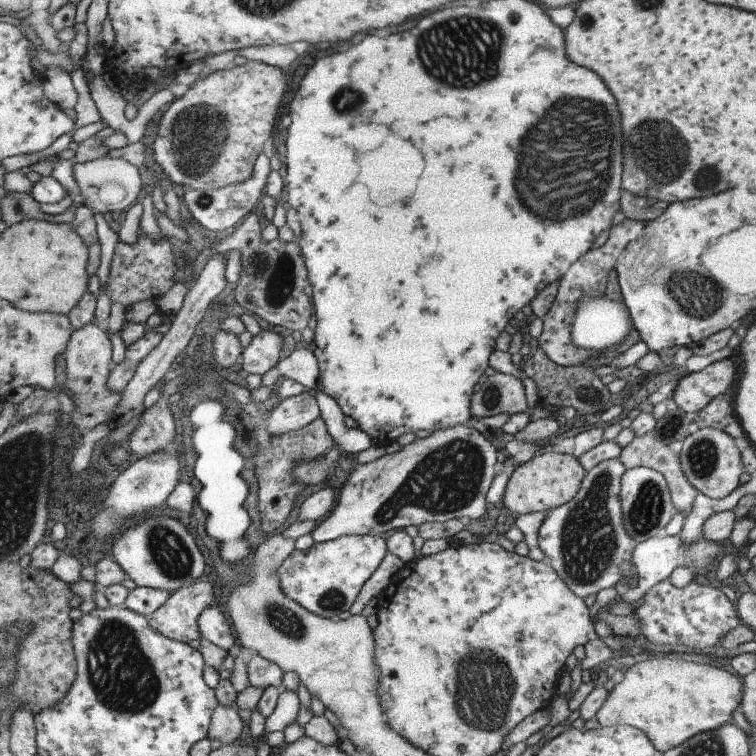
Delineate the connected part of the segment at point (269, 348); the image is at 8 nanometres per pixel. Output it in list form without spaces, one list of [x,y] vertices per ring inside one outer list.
[[[262,330],[259,334],[256,334],[251,341],[251,344],[244,349],[242,354],[242,368],[251,374],[265,374],[269,372],[271,368],[275,368],[279,364],[279,354],[283,352],[283,336],[273,330]]]

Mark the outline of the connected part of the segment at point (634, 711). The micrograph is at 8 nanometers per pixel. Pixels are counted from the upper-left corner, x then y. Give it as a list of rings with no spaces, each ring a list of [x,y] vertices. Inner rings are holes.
[[[657,654],[624,668],[623,673],[594,716],[601,727],[629,725],[638,728],[660,753],[689,737],[732,722],[731,712],[741,710],[742,679],[723,667]]]

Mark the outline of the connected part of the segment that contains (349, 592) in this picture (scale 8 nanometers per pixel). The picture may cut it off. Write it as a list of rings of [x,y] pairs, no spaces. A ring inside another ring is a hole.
[[[343,535],[324,543],[315,542],[306,551],[295,550],[280,568],[284,593],[319,616],[338,620],[347,615],[363,584],[379,568],[388,551],[383,536]]]

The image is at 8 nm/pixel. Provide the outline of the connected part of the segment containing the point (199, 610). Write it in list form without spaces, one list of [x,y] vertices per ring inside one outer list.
[[[194,582],[171,595],[171,598],[149,617],[152,627],[161,634],[182,643],[202,637],[199,618],[207,607],[214,606],[215,586]]]

